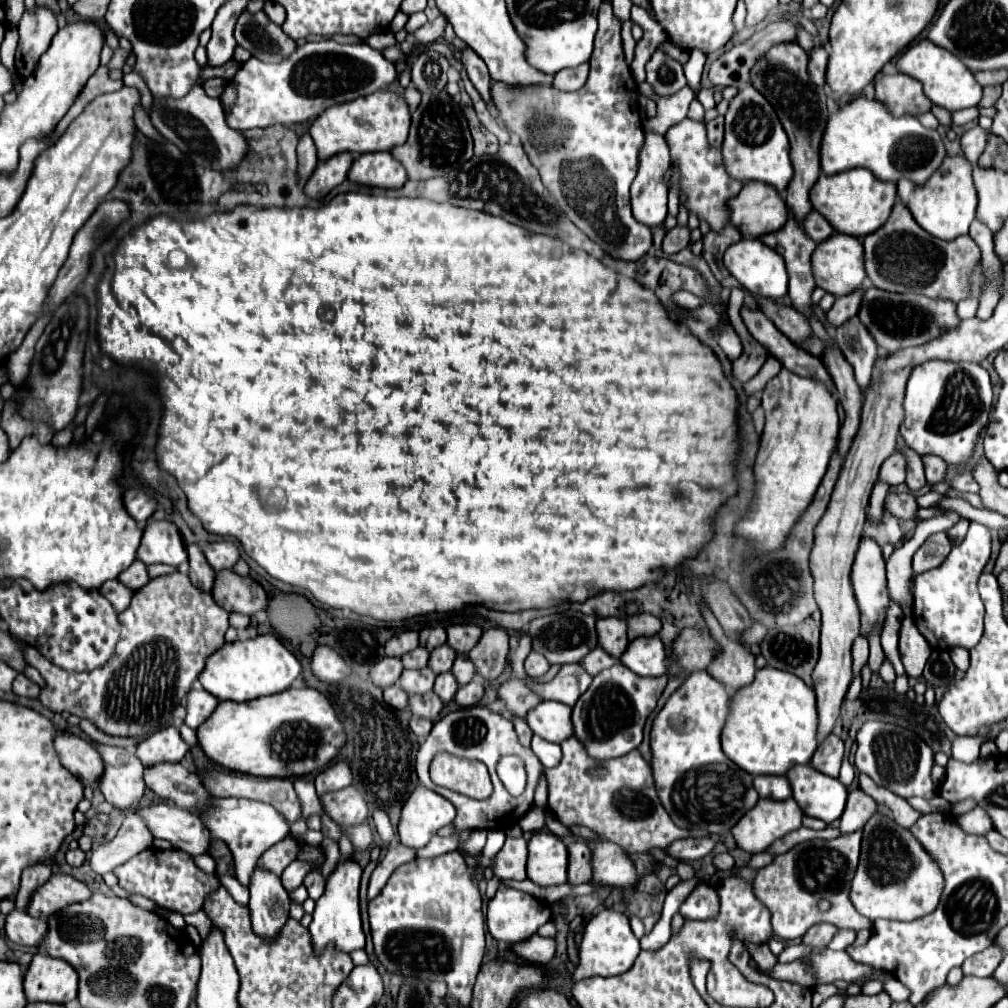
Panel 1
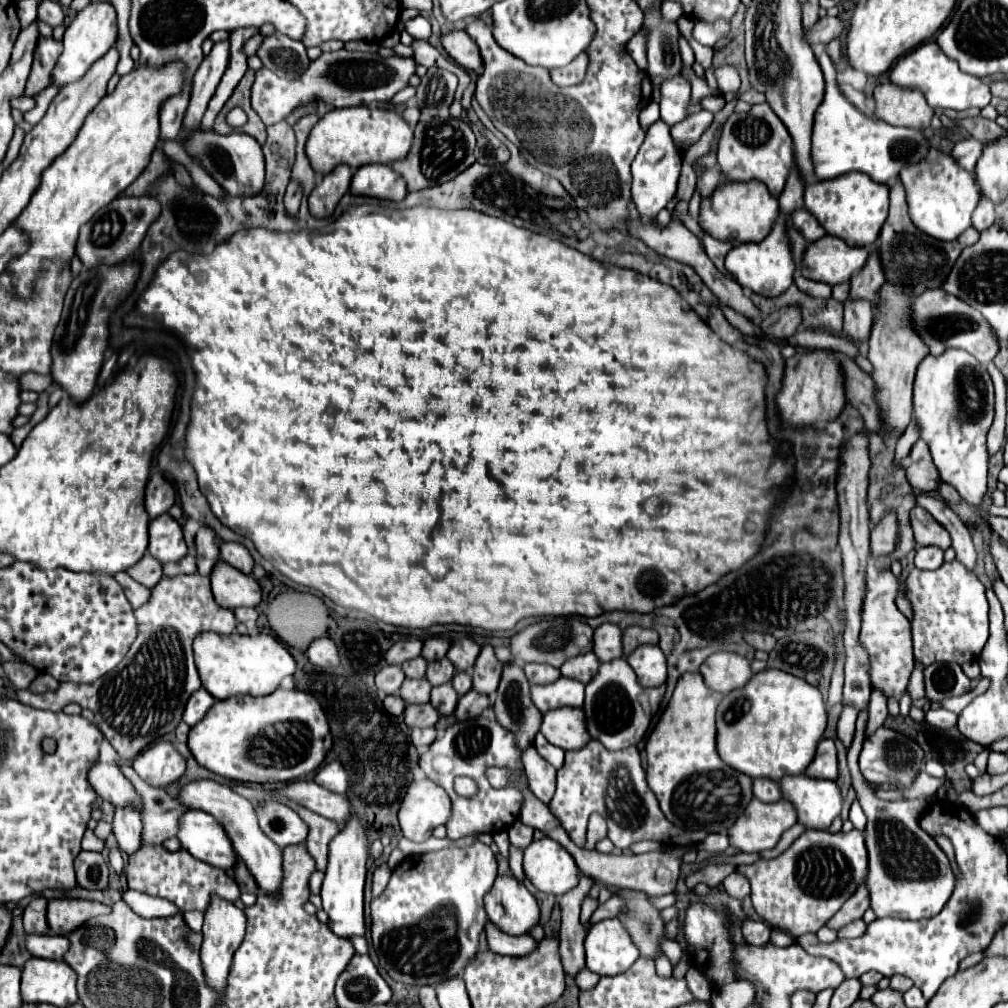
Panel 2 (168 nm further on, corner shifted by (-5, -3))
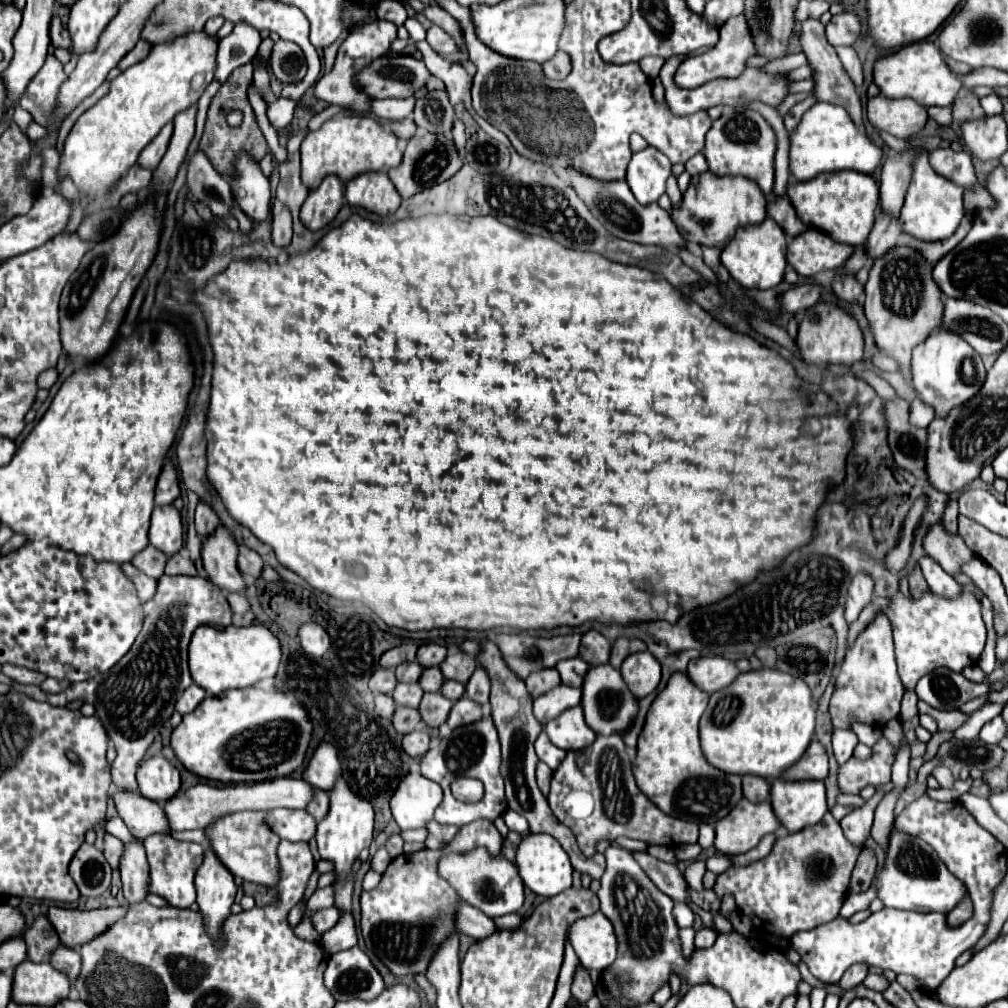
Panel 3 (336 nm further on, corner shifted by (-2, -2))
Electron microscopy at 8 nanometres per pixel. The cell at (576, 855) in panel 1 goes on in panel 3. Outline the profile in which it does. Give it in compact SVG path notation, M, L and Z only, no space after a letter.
M580 966L574 974L574 984L572 984L572 996L578 1000L578 1002L588 1002L592 996L594 996L594 984L588 976L588 972Z

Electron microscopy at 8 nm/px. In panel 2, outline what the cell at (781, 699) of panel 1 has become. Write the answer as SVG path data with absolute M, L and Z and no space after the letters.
M765 669L751 677L751 681L723 697L717 709L717 751L719 757L733 769L743 771L749 777L767 777L779 781L783 775L801 775L815 757L817 743L823 737L827 723L827 711L819 689L807 681L787 675L785 671Z

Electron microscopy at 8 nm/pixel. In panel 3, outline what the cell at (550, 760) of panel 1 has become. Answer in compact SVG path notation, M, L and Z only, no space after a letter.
M542 732L542 734L538 736L538 740L536 740L536 754L538 754L538 758L540 758L542 762L546 762L552 770L556 770L556 766L560 766L560 762L562 762L564 756L566 756L566 752L564 752L562 748L558 748L558 746L554 746L554 744L550 742L550 738L548 738L546 732Z

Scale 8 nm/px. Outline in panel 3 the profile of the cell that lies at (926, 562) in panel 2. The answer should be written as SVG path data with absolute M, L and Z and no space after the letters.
M924 556L920 560L920 568L922 568L922 574L934 594L944 596L944 598L960 596L960 592L962 592L960 584L950 574L946 574L936 560L932 560L930 556Z

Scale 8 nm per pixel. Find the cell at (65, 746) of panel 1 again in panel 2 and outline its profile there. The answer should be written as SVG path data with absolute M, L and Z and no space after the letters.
M95 761L89 769L89 783L101 799L111 801L113 805L125 807L127 803L137 803L141 807L139 793L115 763Z

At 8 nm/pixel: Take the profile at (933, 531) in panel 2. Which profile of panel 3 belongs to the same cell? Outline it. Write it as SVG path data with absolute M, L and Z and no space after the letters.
M942 526L930 528L924 540L924 548L926 548L926 554L934 558L950 576L958 576L962 572L960 564L970 562L974 558L972 550L968 550L964 540L960 536L946 534Z

